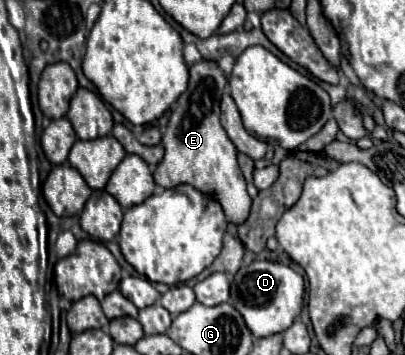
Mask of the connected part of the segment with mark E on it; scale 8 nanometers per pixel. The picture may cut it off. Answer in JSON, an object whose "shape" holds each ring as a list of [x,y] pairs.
{"shape":[[[199,60],[191,64],[189,72],[191,80],[187,94],[179,96],[177,108],[169,116],[169,124],[163,134],[165,156],[157,164],[153,178],[163,188],[173,188],[175,184],[187,182],[201,192],[217,194],[227,220],[233,224],[241,224],[251,210],[251,196],[247,194],[247,184],[237,164],[237,148],[219,122],[219,102],[227,84],[227,76],[219,68],[219,64],[211,60]]]}

